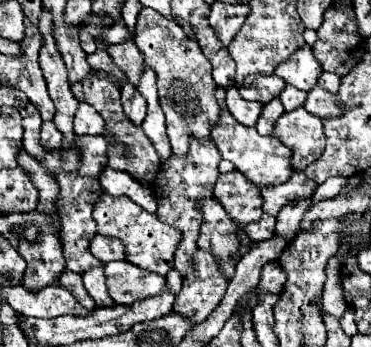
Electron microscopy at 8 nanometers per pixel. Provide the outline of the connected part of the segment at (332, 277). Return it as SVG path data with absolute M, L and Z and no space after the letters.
M336 256L330 258L330 262L326 264L326 282L324 282L324 292L322 292L322 308L336 316L342 318L342 314L346 312L346 302L344 302L344 292L342 292L342 284L340 284L340 264L336 264Z

